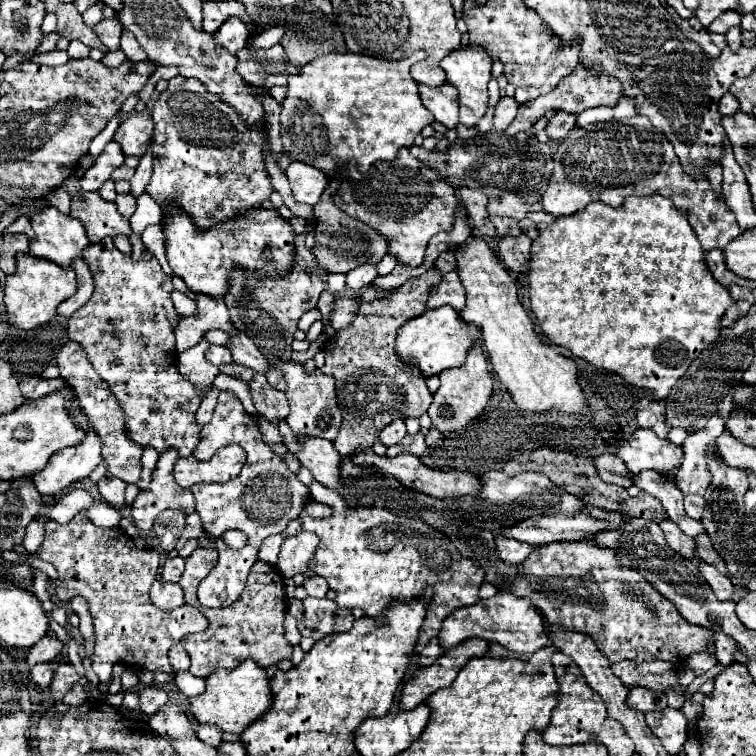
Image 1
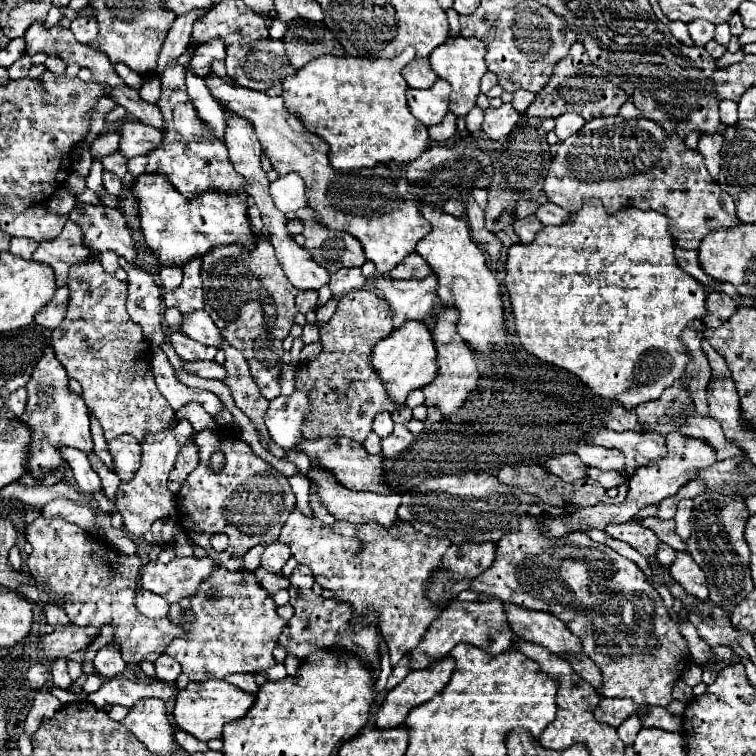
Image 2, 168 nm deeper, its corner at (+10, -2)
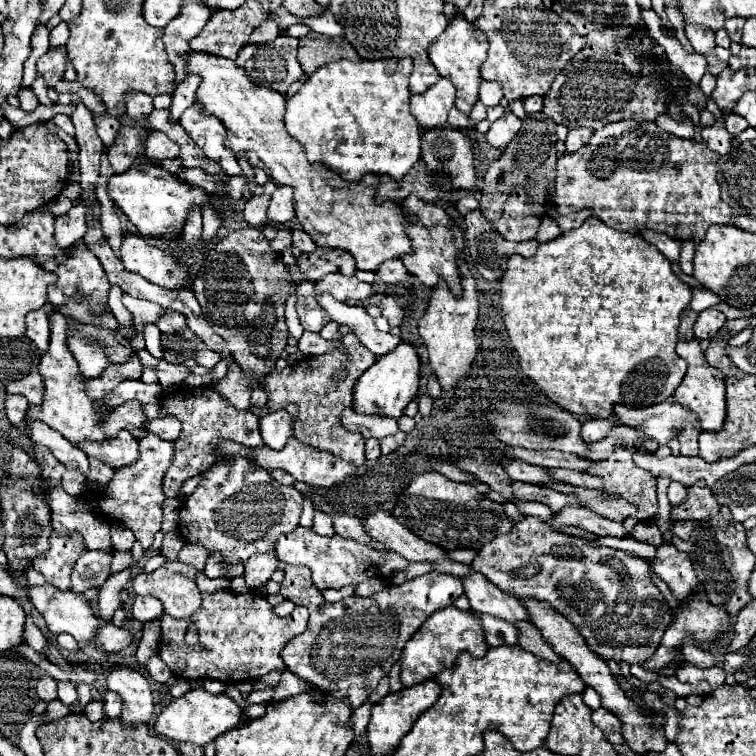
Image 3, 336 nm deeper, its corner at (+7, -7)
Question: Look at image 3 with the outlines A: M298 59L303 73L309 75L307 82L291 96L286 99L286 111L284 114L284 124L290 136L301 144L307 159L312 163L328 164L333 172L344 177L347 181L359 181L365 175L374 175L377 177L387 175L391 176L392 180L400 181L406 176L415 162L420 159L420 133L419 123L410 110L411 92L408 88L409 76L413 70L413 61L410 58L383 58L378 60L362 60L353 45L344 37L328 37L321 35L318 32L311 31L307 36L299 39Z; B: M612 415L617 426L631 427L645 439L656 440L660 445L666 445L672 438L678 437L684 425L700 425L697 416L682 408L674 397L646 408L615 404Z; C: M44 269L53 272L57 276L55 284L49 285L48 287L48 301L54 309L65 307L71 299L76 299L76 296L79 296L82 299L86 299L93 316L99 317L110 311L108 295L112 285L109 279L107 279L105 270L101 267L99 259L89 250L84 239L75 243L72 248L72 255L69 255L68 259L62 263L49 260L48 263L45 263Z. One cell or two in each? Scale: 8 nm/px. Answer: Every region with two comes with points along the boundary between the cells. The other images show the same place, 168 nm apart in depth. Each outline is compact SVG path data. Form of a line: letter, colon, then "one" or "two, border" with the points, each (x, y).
A: two, border (362, 60), (338, 59), (317, 67), (309, 75)
B: one
C: one

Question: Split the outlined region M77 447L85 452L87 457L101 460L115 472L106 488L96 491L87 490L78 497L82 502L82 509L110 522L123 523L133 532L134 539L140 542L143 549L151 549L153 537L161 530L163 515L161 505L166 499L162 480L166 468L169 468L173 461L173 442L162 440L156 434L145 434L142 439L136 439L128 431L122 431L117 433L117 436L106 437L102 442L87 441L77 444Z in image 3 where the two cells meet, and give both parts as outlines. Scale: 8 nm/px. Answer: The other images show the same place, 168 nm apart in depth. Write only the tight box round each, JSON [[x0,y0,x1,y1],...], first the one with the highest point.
[[77,431,138,469],[78,434,174,550]]

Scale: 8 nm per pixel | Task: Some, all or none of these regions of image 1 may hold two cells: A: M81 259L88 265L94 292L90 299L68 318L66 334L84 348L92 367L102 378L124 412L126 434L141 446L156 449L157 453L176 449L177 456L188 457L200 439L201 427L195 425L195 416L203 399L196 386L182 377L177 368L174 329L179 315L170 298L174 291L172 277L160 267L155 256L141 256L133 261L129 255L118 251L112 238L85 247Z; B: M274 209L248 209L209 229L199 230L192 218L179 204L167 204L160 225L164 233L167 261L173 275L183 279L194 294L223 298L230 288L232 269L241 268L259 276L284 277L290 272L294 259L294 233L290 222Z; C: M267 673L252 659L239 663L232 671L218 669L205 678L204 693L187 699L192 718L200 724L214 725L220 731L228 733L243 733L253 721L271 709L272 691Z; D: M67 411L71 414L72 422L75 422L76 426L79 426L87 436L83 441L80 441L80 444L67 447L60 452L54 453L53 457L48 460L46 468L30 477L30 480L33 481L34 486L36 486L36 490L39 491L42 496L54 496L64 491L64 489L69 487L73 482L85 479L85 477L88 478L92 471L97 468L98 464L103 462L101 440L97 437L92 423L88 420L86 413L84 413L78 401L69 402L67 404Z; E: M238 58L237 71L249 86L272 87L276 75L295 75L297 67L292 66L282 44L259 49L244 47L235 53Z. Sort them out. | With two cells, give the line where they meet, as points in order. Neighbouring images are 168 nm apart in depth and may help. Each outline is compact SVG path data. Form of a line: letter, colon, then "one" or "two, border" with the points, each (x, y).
A: one
B: one
C: one
D: one
E: one

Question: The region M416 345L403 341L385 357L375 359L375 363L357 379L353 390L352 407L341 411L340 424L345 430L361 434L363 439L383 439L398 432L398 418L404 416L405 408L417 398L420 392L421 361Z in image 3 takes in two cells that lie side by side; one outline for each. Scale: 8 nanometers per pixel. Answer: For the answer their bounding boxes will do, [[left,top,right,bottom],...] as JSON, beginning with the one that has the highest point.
[[352,341,421,418],[338,407,399,439]]

